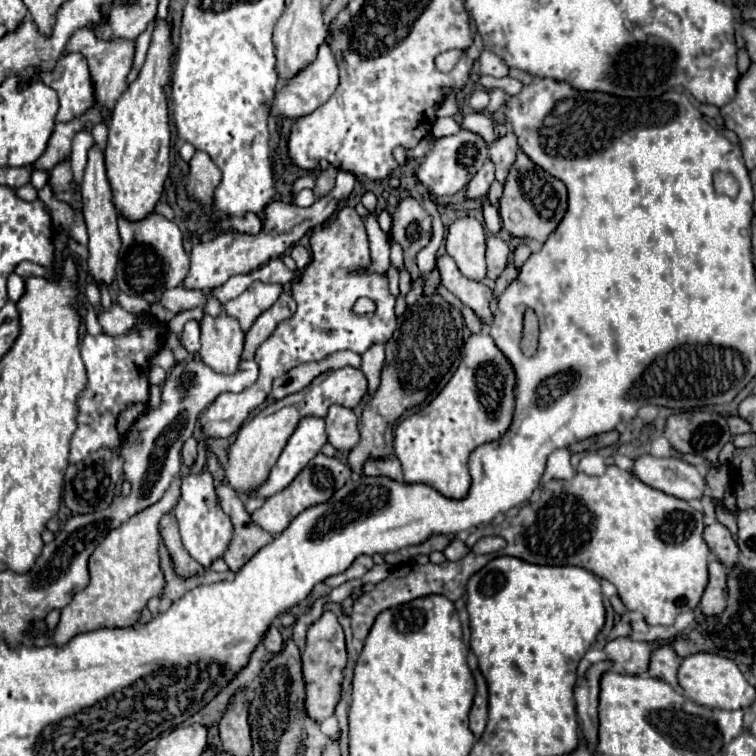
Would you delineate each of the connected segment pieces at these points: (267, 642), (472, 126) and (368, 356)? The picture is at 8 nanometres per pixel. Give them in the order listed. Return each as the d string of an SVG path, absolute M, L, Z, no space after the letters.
M270 626L270 628L266 630L264 638L262 638L262 644L264 644L264 646L266 646L266 650L270 650L272 654L280 652L280 650L282 650L282 644L284 644L280 630L278 630L276 626Z
M470 112L462 120L462 128L468 128L476 134L480 134L488 144L494 140L494 124L488 112Z
M374 344L362 356L362 372L368 378L368 398L372 398L380 386L380 370L384 366L384 346Z

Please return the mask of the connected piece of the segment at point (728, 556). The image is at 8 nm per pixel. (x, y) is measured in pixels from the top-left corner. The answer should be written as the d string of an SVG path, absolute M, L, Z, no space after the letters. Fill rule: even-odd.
M716 522L716 524L710 524L704 528L704 540L708 544L708 548L712 550L712 554L726 566L732 566L732 564L738 564L740 560L740 552L736 548L736 542L732 540L732 534L730 530Z

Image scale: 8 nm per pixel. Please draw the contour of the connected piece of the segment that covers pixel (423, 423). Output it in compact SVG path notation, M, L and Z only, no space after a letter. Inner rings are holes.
M482 332L472 334L464 344L464 358L450 378L450 382L442 388L442 392L422 410L414 412L412 416L404 418L396 432L394 432L394 456L398 456L404 472L404 482L424 482L436 488L446 498L464 498L470 488L470 474L468 474L468 456L470 452L484 444L498 440L508 426L512 424L514 414L514 372L504 354L496 348L494 340Z

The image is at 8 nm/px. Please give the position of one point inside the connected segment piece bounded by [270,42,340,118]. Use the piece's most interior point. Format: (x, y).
(314, 85)

